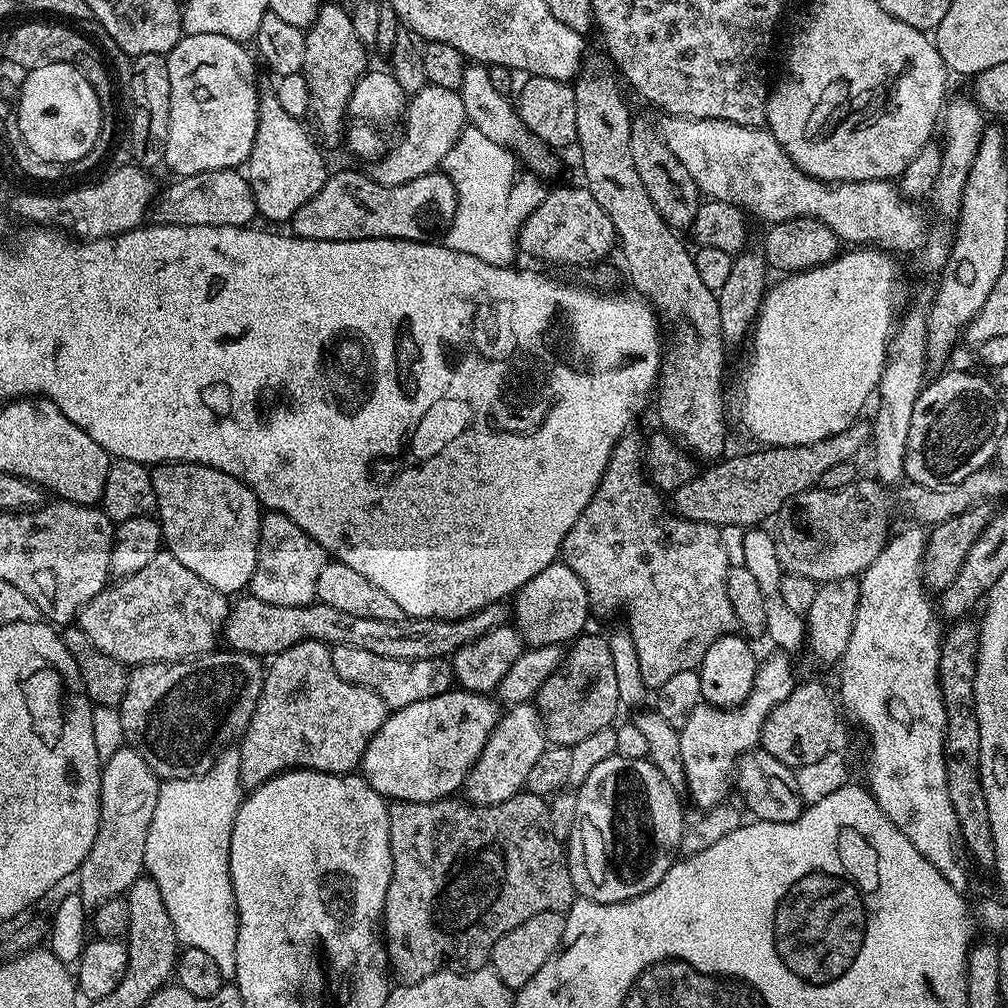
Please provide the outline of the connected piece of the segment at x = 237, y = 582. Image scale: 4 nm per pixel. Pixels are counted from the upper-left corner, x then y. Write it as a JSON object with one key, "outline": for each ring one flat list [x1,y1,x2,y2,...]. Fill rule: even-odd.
{"outline":[[165,462,151,469,152,485,156,495,156,512,160,521,163,547,182,566,194,570,202,582,214,586,214,590,225,594,240,594,251,585,254,566,258,558,260,541,260,518,262,505,251,488,243,480,234,478,217,468,201,464,178,464]]}

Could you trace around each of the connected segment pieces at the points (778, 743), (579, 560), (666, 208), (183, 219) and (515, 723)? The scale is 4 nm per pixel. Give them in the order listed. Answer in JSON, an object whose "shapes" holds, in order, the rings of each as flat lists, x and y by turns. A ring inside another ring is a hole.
{"shapes":[[[816,680,797,683,796,689,766,718,766,726,762,726,759,747,763,751,774,754,778,762,793,770,802,766,810,766,810,762,818,762,818,758,833,751,832,739,836,736,837,701,828,693,824,684]],[[635,434,623,436,613,446,612,457,598,482,598,490,594,490,586,510,582,510,582,514,578,514,578,522,574,522,574,526,570,526,570,534,566,534,562,545,562,562,566,566,570,566,570,570,574,570,574,574,578,574,578,578,582,578,593,613,616,612,621,608,628,615,626,627,632,632,634,646,638,646,638,662,642,662,642,682,646,682,649,690,655,690,660,688,662,682,666,682,674,674,682,674,682,670,699,669,702,658,706,658,706,650,710,650,713,642,723,636,733,635,737,631,738,625,734,614,734,606,730,606,730,594,726,594,726,578,728,577,730,565,726,558,726,546,722,546,720,528,714,524,703,524,697,520,683,520,681,516,675,514,667,516,664,513,666,500,660,489,655,488,646,475,644,451,642,440,639,440]],[[640,118,633,119,630,134,630,155,634,158,634,166,642,178,642,186,646,186,646,194,650,194,650,202,662,214,662,218,671,228,677,230,691,229,694,218,702,203,699,186,690,178,690,170,670,154,670,146,661,140,655,123,647,124]],[[227,168,210,170,193,176,173,179,168,189,159,193,158,199,150,209,155,223,170,226,234,226,242,228,253,223,252,216,257,215,256,203,252,197,252,188,248,185,247,175,243,171]],[[535,703,511,705,496,721,496,728,490,734,478,762,474,762,474,766,469,770,464,780,463,795,473,804,501,804,514,798,518,793,525,791,526,777,533,769,534,762,538,762,545,746,544,725,540,722,540,713,536,711]]]}

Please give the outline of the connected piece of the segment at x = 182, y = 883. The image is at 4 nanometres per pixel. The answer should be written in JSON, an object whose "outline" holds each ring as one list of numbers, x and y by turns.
{"outline":[[232,744,228,749,219,751,206,774,194,779,172,779,161,783,143,854,145,873,162,894,163,905,170,914,177,941,183,947,203,950,209,954,226,982,233,981,237,972,239,916,236,912,232,879,229,876,229,854,233,822,243,797,241,752,237,745]]}

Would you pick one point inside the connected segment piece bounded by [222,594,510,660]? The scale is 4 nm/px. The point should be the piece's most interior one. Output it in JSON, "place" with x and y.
{"place":[258,628]}

